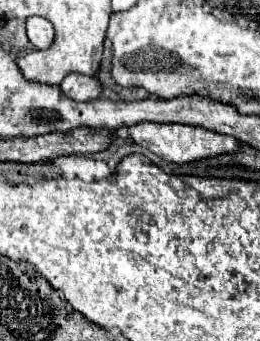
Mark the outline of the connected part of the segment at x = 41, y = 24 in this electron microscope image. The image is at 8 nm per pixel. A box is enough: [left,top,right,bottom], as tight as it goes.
[25,16,53,50]

